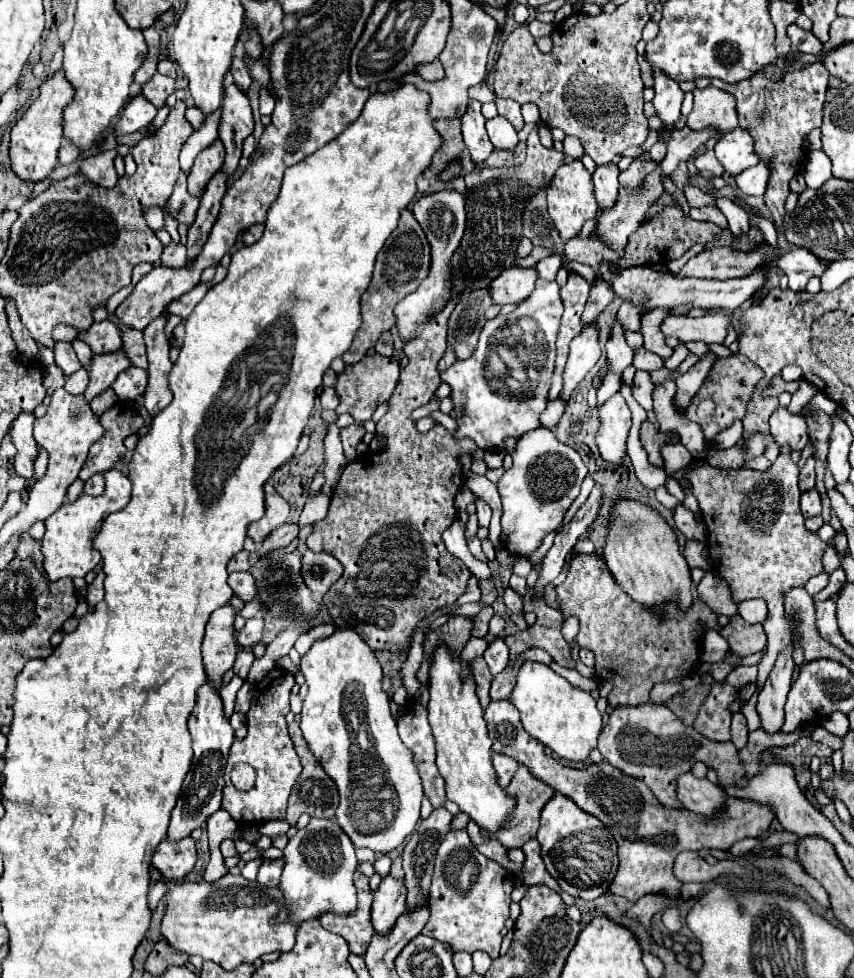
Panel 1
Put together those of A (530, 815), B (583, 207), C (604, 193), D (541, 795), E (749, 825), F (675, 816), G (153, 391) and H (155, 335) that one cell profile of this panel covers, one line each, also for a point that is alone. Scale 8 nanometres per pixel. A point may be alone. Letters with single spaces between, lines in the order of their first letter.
A D
B
C
E F
G H

